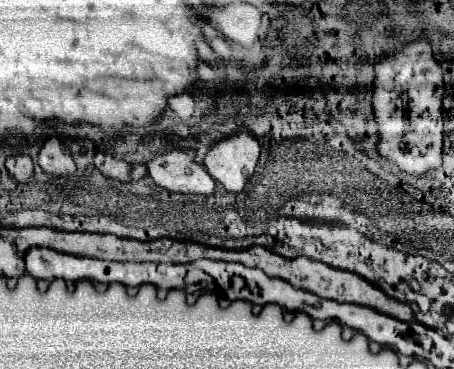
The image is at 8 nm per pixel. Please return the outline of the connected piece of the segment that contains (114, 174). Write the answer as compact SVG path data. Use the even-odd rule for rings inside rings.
M98 152L94 158L94 166L106 176L114 178L120 182L130 182L130 180L140 180L146 176L146 166L144 164L126 164L122 160L116 160L108 154Z

